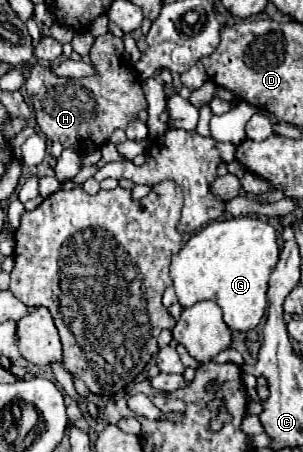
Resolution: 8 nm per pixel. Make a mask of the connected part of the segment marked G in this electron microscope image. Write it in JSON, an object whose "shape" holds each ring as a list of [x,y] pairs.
{"shape":[[[255,216],[215,220],[195,232],[179,254],[171,260],[171,280],[177,300],[189,308],[201,300],[213,300],[223,310],[223,320],[231,330],[245,332],[257,328],[267,308],[267,282],[279,262],[279,242],[275,228]]]}

